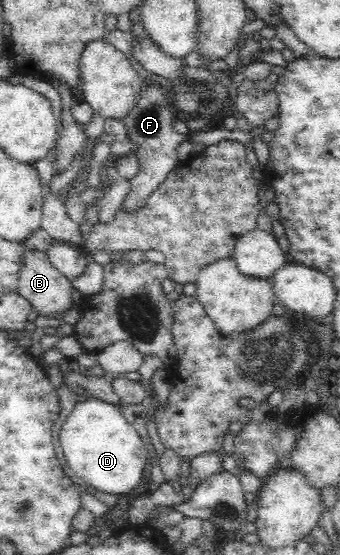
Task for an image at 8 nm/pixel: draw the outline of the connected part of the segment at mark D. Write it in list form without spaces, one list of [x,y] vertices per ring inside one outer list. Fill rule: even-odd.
[[[88,398],[78,402],[60,431],[60,442],[70,469],[98,492],[122,496],[132,494],[142,484],[150,454],[136,429],[127,423],[117,406]]]

